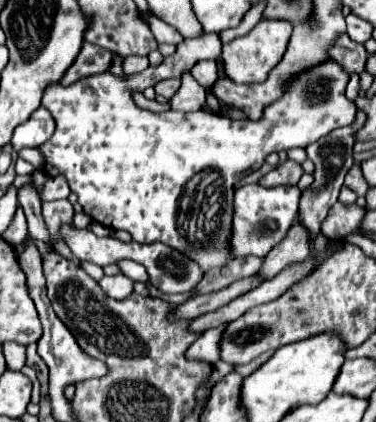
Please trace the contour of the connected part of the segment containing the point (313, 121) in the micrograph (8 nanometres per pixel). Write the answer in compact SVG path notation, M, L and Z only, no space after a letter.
M201 35L193 39L183 39L175 53L165 57L159 67L147 67L135 75L113 75L101 73L85 77L69 87L55 83L43 95L43 107L51 111L55 119L55 133L47 143L37 147L43 155L43 171L53 175L63 175L73 193L77 193L83 211L97 223L113 229L127 231L137 243L161 241L181 251L183 255L193 257L203 271L213 267L223 267L229 261L229 223L233 217L233 185L245 173L259 169L269 153L289 151L293 147L305 149L317 139L329 135L333 129L351 125L357 115L357 107L347 99L345 87L349 83L349 73L327 59L307 71L297 73L285 83L285 91L277 103L267 105L259 121L251 119L231 119L223 115L211 115L205 111L197 113L151 113L135 105L127 88L147 88L157 85L163 79L177 77L197 61L219 59L221 41L217 35Z

